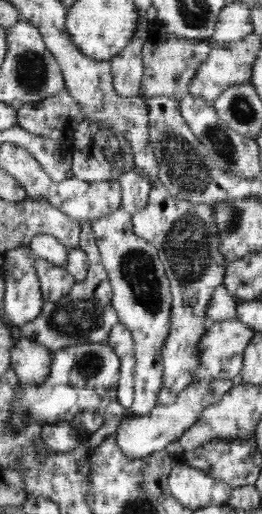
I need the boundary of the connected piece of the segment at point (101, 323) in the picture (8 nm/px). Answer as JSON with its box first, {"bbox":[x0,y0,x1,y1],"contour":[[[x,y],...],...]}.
{"bbox":[21,228,118,354],"contour":[[[83,228],[80,233],[79,246],[88,256],[87,276],[81,282],[76,282],[64,298],[57,302],[44,302],[40,313],[21,327],[21,336],[35,341],[51,354],[60,349],[103,343],[109,338],[110,328],[118,321],[118,314],[112,305],[113,289],[109,275],[89,228]]]}

